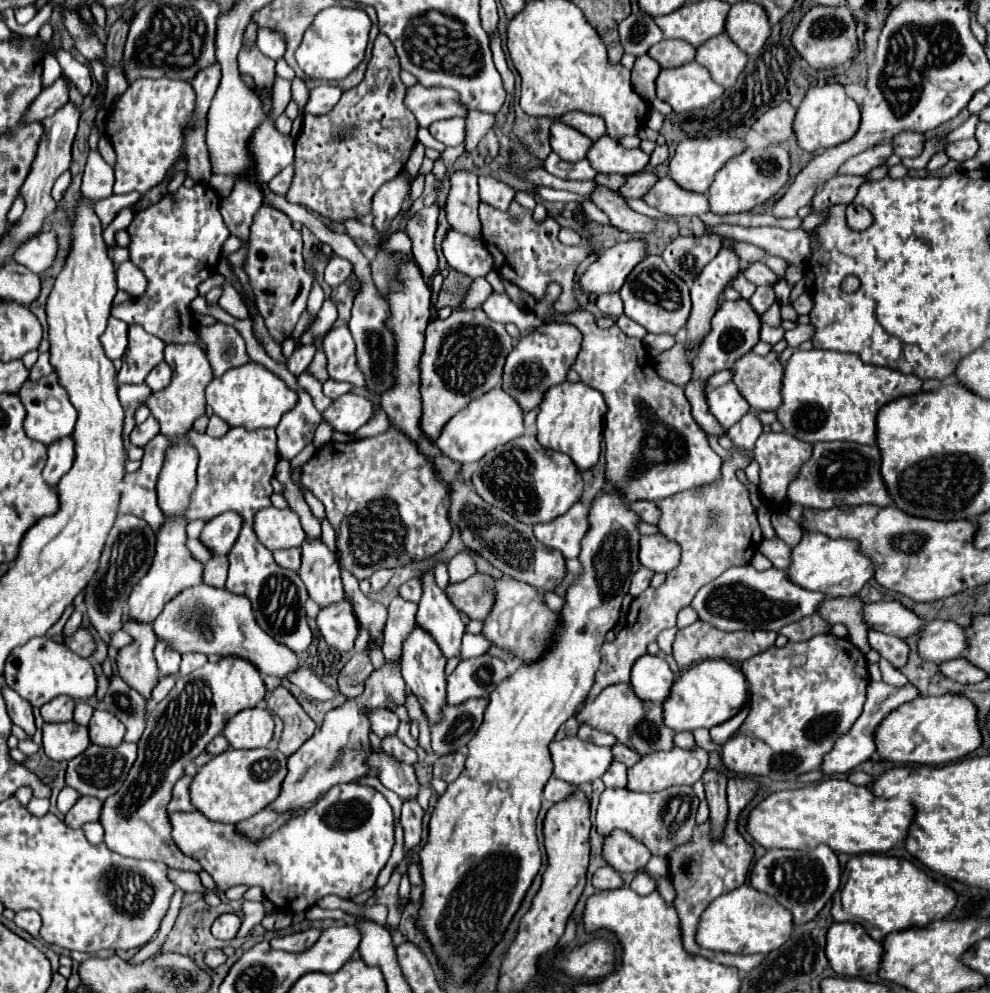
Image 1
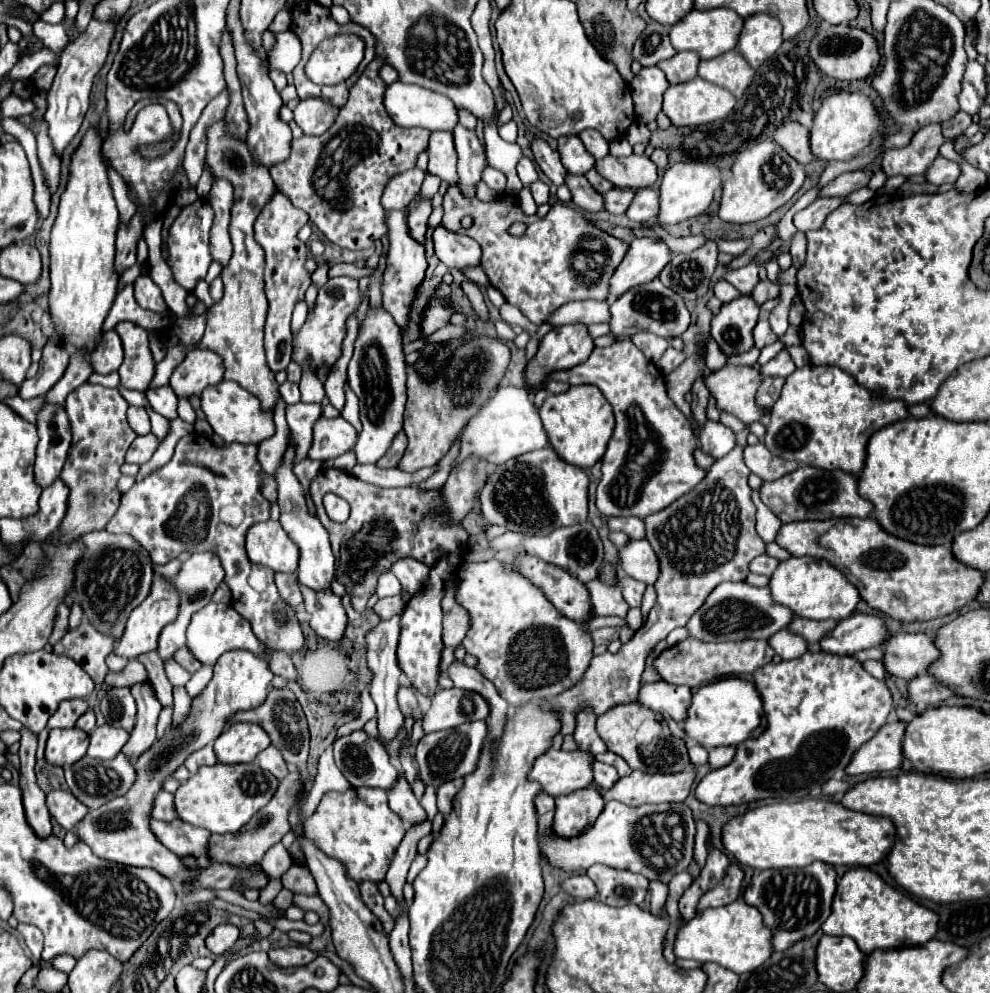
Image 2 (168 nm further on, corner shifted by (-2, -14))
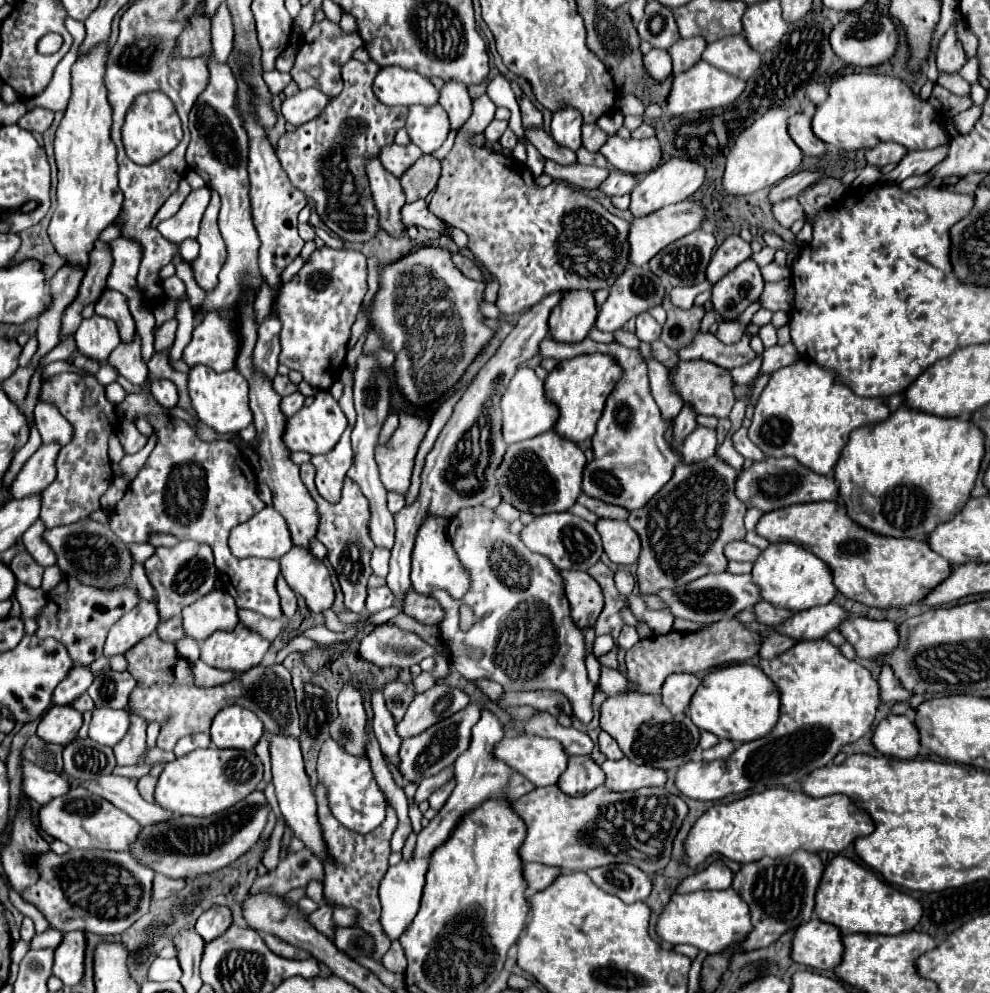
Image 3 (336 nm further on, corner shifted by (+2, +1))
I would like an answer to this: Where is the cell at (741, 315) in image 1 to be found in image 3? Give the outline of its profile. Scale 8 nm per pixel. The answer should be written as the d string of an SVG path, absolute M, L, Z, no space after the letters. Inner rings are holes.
M749 258L713 286L711 302L719 316L723 316L725 320L733 320L747 306L759 300L763 284L765 282L759 266L755 264L753 258Z

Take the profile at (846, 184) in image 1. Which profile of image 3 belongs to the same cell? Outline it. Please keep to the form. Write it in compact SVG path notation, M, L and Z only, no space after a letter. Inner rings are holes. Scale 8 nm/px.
M789 198L789 200L783 200L783 202L777 202L773 206L773 216L775 220L785 226L785 228L791 228L791 224L795 220L801 220L803 218L803 208L801 204L795 200L795 198Z

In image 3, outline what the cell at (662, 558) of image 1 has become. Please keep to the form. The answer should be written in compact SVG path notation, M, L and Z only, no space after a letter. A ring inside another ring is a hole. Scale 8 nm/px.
M599 518L595 528L597 532L601 532L603 550L613 564L629 566L637 562L641 552L641 542L637 532L625 520Z

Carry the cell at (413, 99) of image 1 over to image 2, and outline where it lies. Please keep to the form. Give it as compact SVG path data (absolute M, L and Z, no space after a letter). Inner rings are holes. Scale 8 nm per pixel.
M401 81L387 87L385 109L387 109L389 117L401 127L423 127L429 131L453 131L453 127L459 123L457 107L445 95L433 93L433 91L423 89L423 87L405 85Z

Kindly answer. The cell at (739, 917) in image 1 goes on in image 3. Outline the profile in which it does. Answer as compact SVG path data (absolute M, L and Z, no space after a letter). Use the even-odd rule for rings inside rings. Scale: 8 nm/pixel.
M697 890L689 894L673 894L657 920L657 936L669 944L691 944L707 954L717 954L751 932L749 908L733 890Z

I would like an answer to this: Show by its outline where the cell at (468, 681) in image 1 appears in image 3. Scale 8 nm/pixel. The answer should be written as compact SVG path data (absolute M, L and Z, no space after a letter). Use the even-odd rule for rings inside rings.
M435 684L431 690L417 694L411 706L407 708L403 720L397 724L397 734L401 740L409 736L417 736L437 724L463 710L469 704L469 696L459 688L449 688L447 684Z

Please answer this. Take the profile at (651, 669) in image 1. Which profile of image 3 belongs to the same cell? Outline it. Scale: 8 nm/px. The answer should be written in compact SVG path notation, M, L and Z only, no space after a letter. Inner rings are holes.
M673 674L665 680L661 694L663 694L663 702L669 708L669 712L673 714L681 714L687 710L689 700L693 698L693 692L697 690L699 678L693 674Z

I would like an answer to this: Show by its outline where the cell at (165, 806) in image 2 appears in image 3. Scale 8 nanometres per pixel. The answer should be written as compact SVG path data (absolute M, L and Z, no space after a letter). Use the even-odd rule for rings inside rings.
M145 774L143 778L139 778L137 782L137 788L139 788L139 794L143 796L143 800L147 802L153 802L153 792L155 792L155 784L157 784L157 778Z

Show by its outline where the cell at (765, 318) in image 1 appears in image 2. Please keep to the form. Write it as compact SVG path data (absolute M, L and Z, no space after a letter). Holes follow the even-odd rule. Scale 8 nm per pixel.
M761 319L761 321L757 323L757 327L753 329L753 337L755 337L755 345L757 345L759 349L763 349L765 345L771 345L771 343L777 341L777 335L771 331L767 319Z

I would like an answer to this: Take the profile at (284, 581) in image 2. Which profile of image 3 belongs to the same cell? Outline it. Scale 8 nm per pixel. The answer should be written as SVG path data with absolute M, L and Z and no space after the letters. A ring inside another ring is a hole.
M279 576L279 580L277 580L277 592L281 596L281 612L283 612L283 618L289 620L295 614L295 610L297 610L297 598L295 598L293 590L289 588L289 584L285 582L283 576Z

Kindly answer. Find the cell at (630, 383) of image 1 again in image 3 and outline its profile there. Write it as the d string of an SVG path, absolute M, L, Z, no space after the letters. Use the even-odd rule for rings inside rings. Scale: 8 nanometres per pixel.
M551 338L541 342L543 358L551 356L555 360L565 360L569 356L587 352L605 352L617 358L617 362L623 366L623 380L609 396L609 404L605 404L603 416L597 422L597 432L593 436L593 460L583 470L581 488L591 498L621 506L631 512L643 508L669 482L681 456L673 452L669 442L663 438L669 422L659 416L659 408L649 388L647 364L639 350L631 350L621 344L597 344L591 338L585 338L579 344L561 344L553 342Z

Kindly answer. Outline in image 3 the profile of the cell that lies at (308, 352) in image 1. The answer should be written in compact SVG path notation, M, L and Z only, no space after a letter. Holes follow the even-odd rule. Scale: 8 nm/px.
M277 374L277 376L273 378L273 390L275 390L279 396L289 396L289 394L293 394L293 392L297 390L297 386L291 384L291 380L289 380L287 376Z

